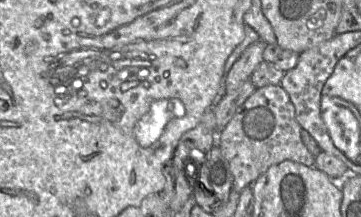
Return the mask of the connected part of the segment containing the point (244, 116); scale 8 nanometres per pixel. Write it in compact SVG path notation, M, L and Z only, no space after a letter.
M280 84L256 89L217 134L216 144L228 161L233 175L233 189L240 193L245 187L252 186L271 166L283 161L290 160L313 167L315 157L304 145L301 130L295 107Z

